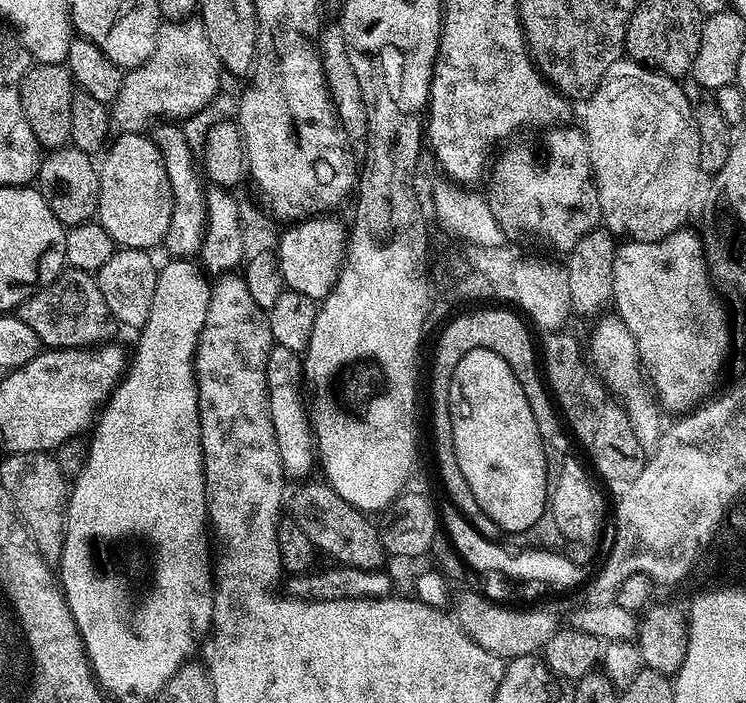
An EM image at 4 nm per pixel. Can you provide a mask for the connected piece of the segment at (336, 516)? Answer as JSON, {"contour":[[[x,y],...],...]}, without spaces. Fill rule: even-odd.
{"contour":[[[309,479],[307,482],[300,482],[296,489],[291,489],[292,512],[290,519],[299,526],[310,538],[310,542],[316,548],[317,553],[329,556],[329,561],[345,568],[367,568],[376,570],[386,560],[384,544],[380,541],[380,534],[377,525],[371,524],[369,517],[359,512],[350,502],[342,499],[327,482],[319,479]],[[308,483],[309,484],[304,484]]]}

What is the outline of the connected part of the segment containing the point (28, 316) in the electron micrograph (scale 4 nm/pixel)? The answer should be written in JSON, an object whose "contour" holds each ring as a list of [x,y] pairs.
{"contour":[[[65,267],[60,277],[50,286],[38,290],[25,304],[20,305],[18,315],[34,334],[38,334],[41,345],[45,349],[53,348],[90,348],[115,341],[118,325],[114,314],[110,314],[110,306],[106,306],[106,298],[102,298],[102,290],[98,290],[98,282],[91,272],[83,272],[77,268]]]}

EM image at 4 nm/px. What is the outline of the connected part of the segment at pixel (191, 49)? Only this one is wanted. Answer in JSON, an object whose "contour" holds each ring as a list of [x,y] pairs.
{"contour":[[[200,19],[161,23],[154,54],[136,68],[125,71],[122,90],[118,90],[118,98],[110,105],[111,123],[115,127],[117,124],[120,132],[143,133],[157,118],[190,116],[215,96],[220,76],[220,59],[214,54],[214,46],[210,46],[210,38],[206,38]]]}

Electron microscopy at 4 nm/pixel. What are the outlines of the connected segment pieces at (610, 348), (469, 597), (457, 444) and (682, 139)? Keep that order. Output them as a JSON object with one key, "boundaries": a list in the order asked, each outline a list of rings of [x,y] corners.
{"boundaries":[[[[606,316],[597,321],[596,330],[588,344],[588,354],[591,365],[604,386],[614,395],[620,394],[621,403],[627,410],[630,418],[630,426],[633,427],[634,435],[642,447],[644,458],[650,459],[658,452],[656,436],[661,436],[664,429],[662,422],[662,408],[655,389],[649,384],[643,362],[638,354],[637,343],[630,334],[629,328],[617,316]]],[[[476,592],[466,593],[457,602],[454,619],[468,637],[478,642],[478,646],[482,646],[482,650],[499,656],[505,662],[519,656],[539,653],[558,627],[558,621],[540,608],[534,609],[533,612],[527,612],[524,608],[507,608],[506,605],[495,604]]],[[[475,348],[470,350],[458,362],[458,366],[452,375],[452,381],[448,387],[448,412],[452,415],[452,437],[454,438],[454,450],[458,454],[458,466],[462,466],[462,475],[466,477],[466,482],[473,492],[474,498],[478,498],[478,506],[483,515],[488,515],[498,527],[506,531],[506,534],[513,534],[529,530],[538,518],[542,517],[543,508],[547,502],[547,468],[546,454],[543,453],[542,438],[538,434],[538,425],[534,422],[534,413],[530,410],[530,402],[510,366],[496,352],[491,352],[488,348]]],[[[622,58],[583,104],[582,131],[590,146],[603,227],[628,242],[658,242],[681,231],[702,179],[698,126],[683,87],[671,76]]]]}

